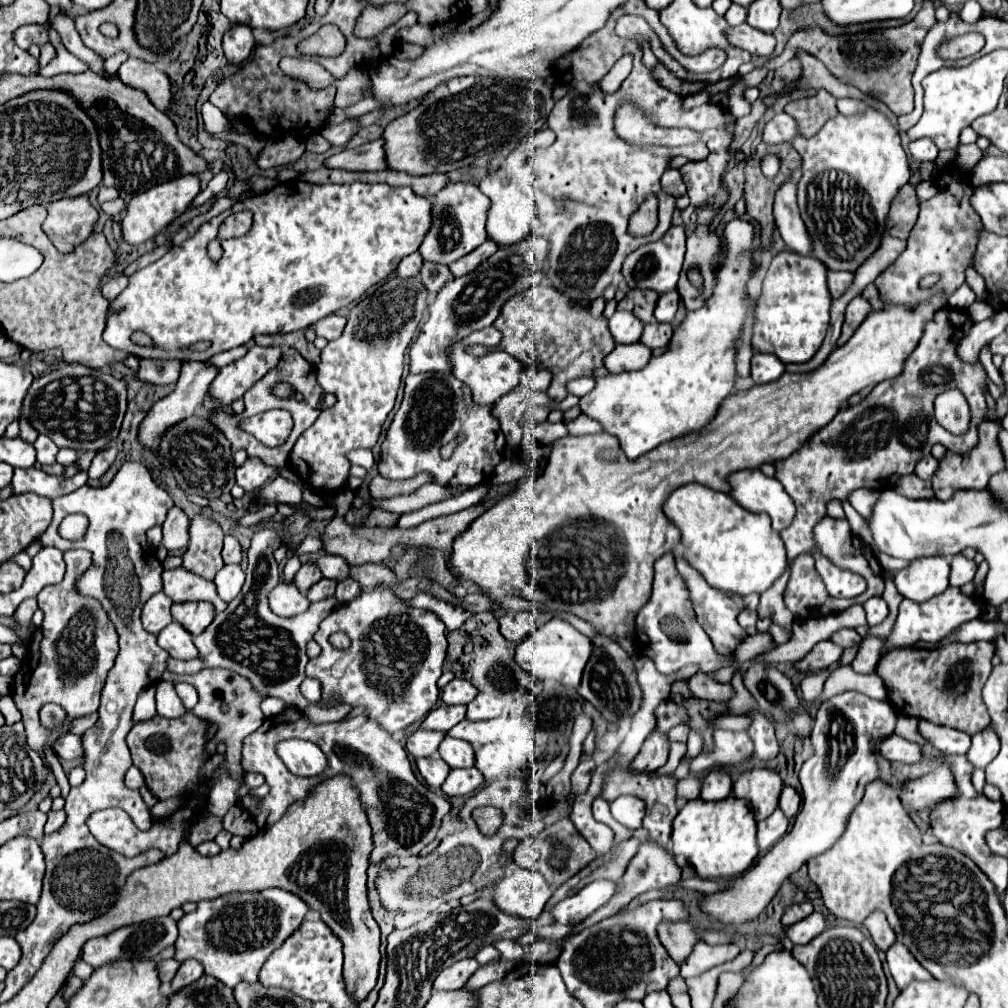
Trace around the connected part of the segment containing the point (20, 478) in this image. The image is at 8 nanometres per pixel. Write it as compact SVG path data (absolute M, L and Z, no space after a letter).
M38 467L32 469L14 469L14 493L36 493L40 497L48 497L48 499L56 499L62 495L68 495L70 491L78 489L80 485L86 485L88 477L86 473L78 473L74 477L66 477L62 475L48 475Z

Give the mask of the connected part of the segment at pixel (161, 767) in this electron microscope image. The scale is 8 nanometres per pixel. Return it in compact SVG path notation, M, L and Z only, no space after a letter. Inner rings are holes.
M182 715L178 719L152 717L148 721L138 721L128 733L128 747L132 751L134 765L142 771L148 789L158 799L168 799L176 795L188 795L192 787L198 783L198 773L206 763L204 745L208 723L198 719L196 715Z

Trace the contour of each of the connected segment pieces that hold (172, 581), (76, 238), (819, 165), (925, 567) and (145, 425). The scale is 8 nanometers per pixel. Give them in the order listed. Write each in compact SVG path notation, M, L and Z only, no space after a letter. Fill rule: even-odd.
M184 567L178 569L166 569L162 573L162 583L164 583L164 593L174 601L174 603L184 603L184 601L210 601L216 609L216 613L226 609L226 603L216 595L216 587L212 581L206 581Z
M80 195L76 199L60 199L50 203L42 229L58 251L70 253L92 233L96 219L98 211L86 197Z
M868 107L864 113L856 113L850 117L836 115L812 139L802 139L796 135L796 121L786 113L780 113L774 115L764 127L764 143L778 141L792 141L794 149L802 155L798 207L806 223L806 229L814 241L812 255L832 271L856 271L878 249L880 239L884 235L888 207L896 197L896 191L910 179L908 157L900 145L898 129L890 123L890 119L884 113Z
M946 557L916 559L904 569L896 571L896 589L912 601L928 601L948 587L950 561Z
M182 363L182 375L176 383L176 389L168 397L154 403L154 407L150 409L150 413L142 421L142 425L140 425L140 443L146 445L148 449L158 449L160 433L164 433L168 427L172 427L172 423L178 423L180 419L186 419L188 415L194 415L196 405L202 403L202 399L208 391L208 385L214 381L216 375L218 375L218 367L214 367L212 363Z

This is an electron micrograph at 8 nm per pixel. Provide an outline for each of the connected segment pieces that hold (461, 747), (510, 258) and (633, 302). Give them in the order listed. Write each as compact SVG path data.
M446 737L444 743L440 745L440 755L452 769L474 765L474 749L468 741Z
M530 233L526 239L514 245L498 247L498 251L490 255L484 263L480 263L480 267L476 267L472 273L456 277L450 283L446 283L436 295L436 301L428 307L428 319L418 339L410 347L410 373L424 371L450 373L448 359L444 361L444 347L448 347L448 343L454 343L456 339L470 335L476 329L492 325L500 315L502 305L510 297L526 291L532 285L542 283L546 277L546 255L550 251L546 247L548 241L544 237Z
M630 289L626 297L618 303L618 311L632 311L640 321L650 323L654 319L654 307L658 301L656 291L640 291Z

